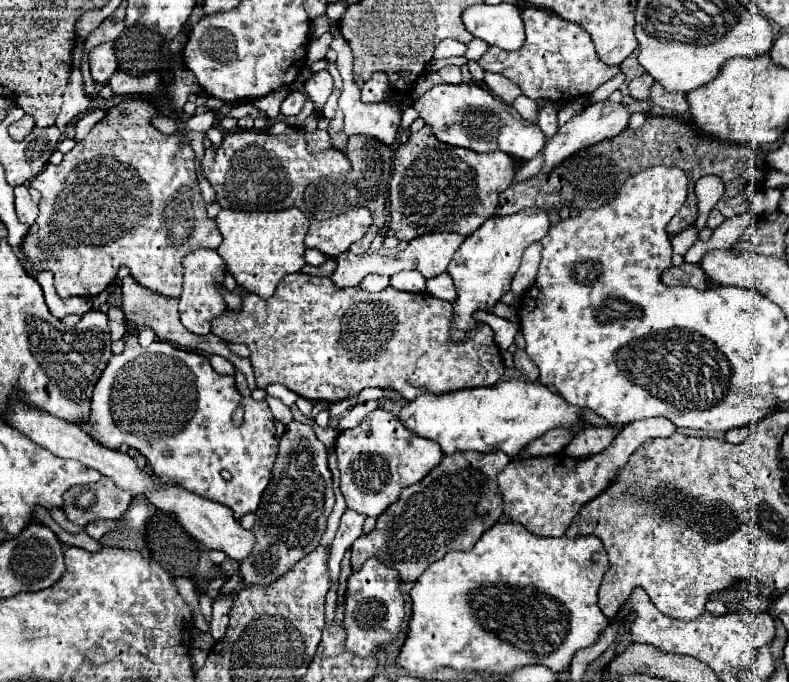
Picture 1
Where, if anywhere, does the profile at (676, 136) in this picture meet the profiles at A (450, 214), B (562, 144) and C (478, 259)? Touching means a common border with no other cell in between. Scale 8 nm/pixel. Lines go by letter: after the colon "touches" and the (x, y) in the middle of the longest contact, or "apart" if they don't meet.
A: touches (498, 198)
B: touches (581, 149)
C: touches (522, 210)

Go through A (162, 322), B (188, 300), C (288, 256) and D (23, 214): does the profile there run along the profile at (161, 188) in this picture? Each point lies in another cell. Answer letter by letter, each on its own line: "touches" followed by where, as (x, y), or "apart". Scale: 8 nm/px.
A: touches (151, 290)
B: touches (182, 266)
C: touches (219, 232)
D: touches (36, 216)

